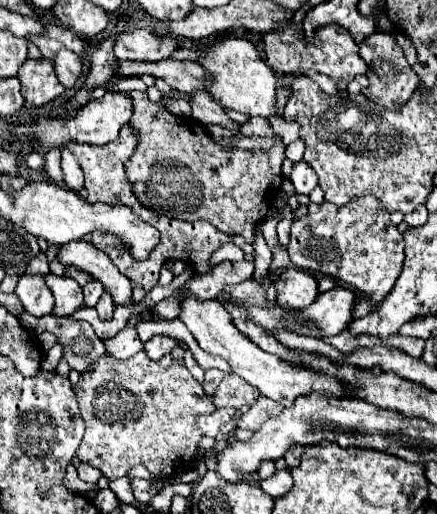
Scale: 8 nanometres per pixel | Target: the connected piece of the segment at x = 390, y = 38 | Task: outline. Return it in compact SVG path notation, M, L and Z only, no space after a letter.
M374 33L372 37L368 37L362 45L360 45L360 51L364 55L364 59L368 61L368 79L370 79L370 85L364 89L364 93L368 91L366 97L370 97L370 101L374 103L382 103L384 107L390 107L390 109L398 109L402 107L410 95L414 93L416 85L420 83L418 75L412 71L412 67L406 65L406 57L404 57L404 51L402 47L396 43L394 35L390 33Z

